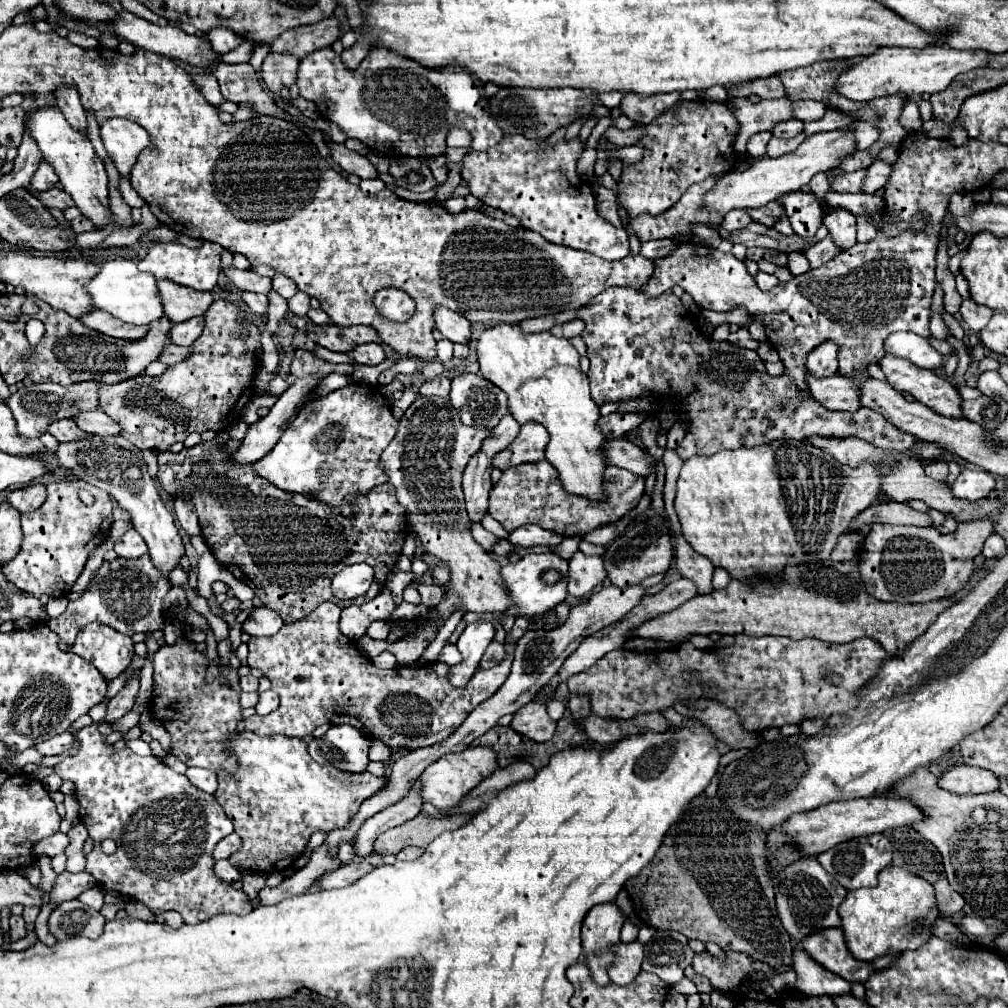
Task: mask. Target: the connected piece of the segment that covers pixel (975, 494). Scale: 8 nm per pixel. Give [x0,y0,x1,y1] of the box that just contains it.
[951,469,995,501]

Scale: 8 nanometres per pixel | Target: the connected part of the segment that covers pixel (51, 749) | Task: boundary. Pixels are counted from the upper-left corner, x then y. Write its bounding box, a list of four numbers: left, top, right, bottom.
[37,731,73,755]

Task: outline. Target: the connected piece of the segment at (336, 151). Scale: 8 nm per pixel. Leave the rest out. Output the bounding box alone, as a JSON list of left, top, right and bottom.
[331,143,379,179]

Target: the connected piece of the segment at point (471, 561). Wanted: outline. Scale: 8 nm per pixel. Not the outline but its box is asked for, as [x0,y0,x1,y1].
[381,395,511,629]

